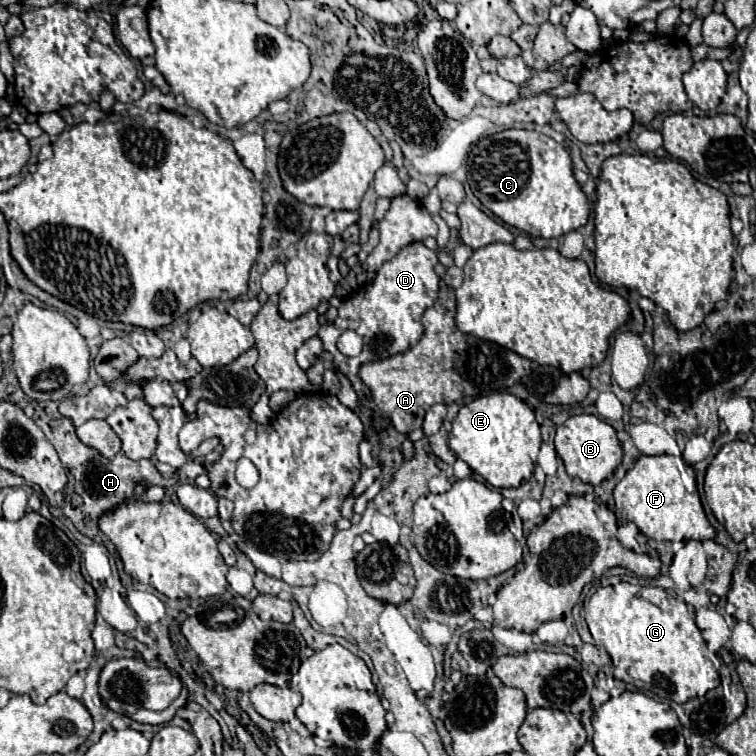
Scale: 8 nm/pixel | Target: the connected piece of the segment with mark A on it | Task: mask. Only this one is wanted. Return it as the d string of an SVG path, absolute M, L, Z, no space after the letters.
M442 286L438 300L422 316L424 334L418 344L406 352L388 356L386 360L366 362L358 372L362 384L368 386L374 410L380 410L402 434L420 428L430 406L438 402L460 402L464 398L466 386L474 388L474 396L502 392L530 372L530 360L518 356L516 352L476 336L470 336L468 340L468 334L462 334L456 328L454 314L454 290L450 286Z

